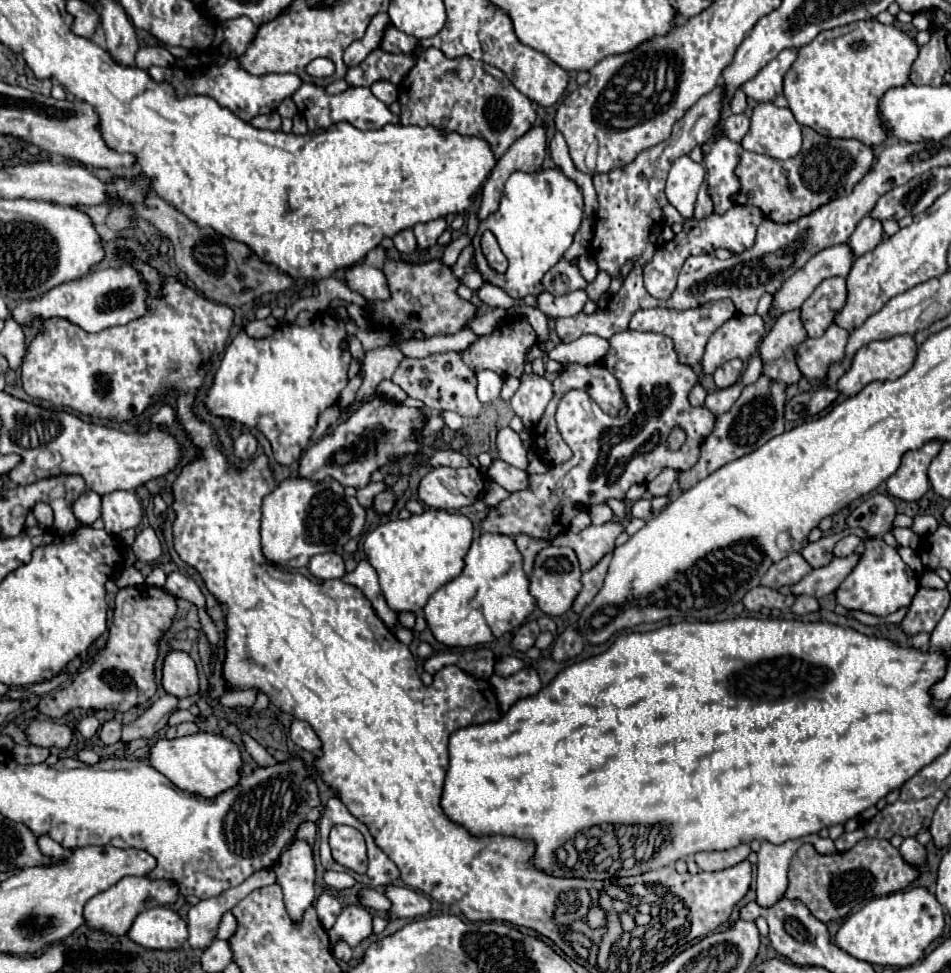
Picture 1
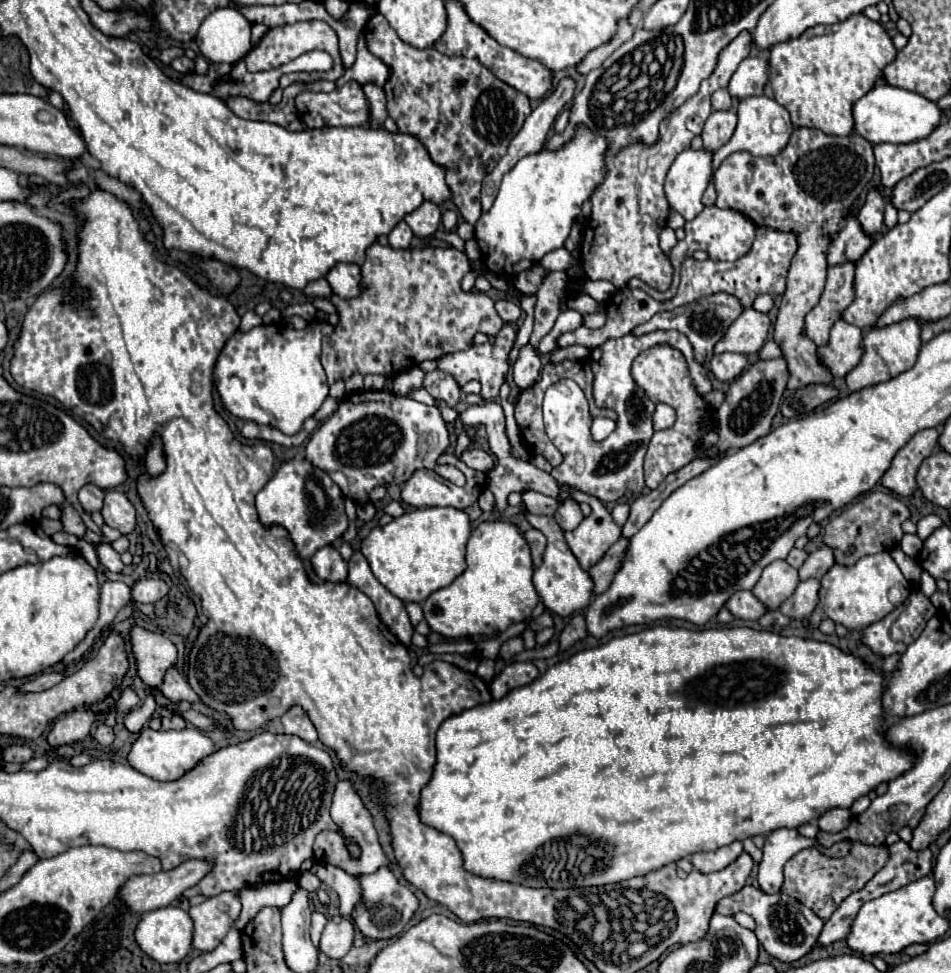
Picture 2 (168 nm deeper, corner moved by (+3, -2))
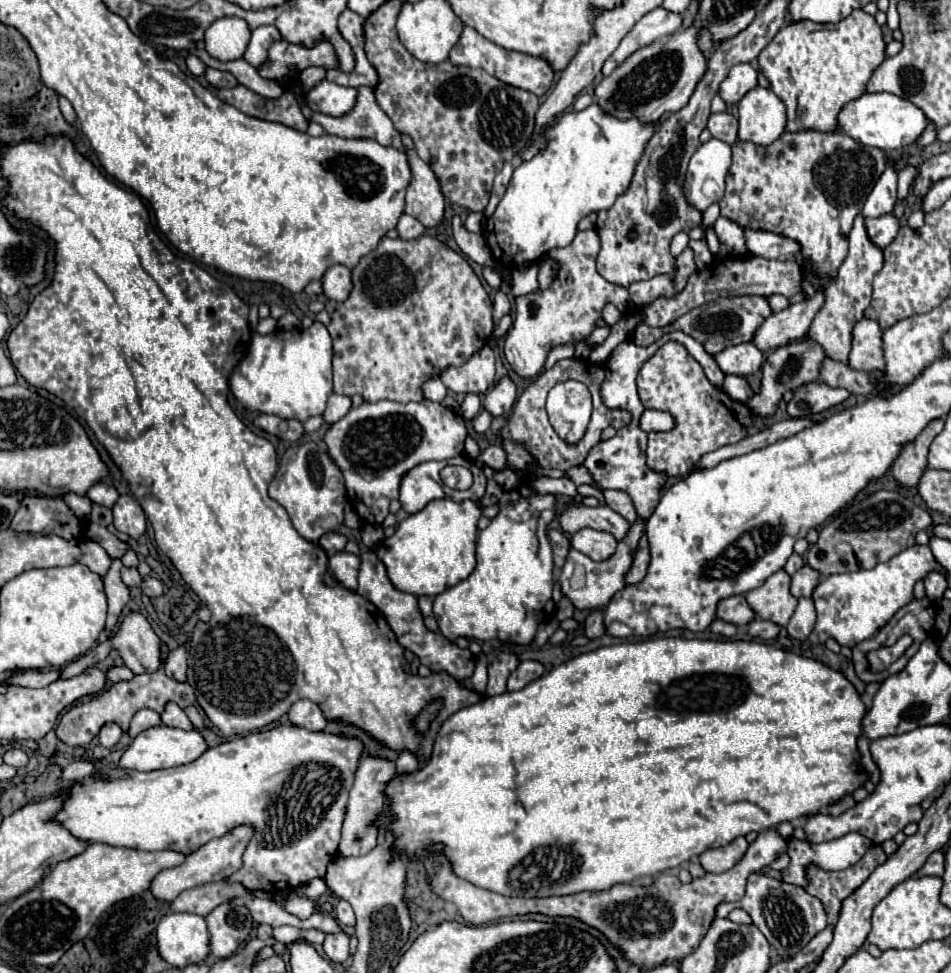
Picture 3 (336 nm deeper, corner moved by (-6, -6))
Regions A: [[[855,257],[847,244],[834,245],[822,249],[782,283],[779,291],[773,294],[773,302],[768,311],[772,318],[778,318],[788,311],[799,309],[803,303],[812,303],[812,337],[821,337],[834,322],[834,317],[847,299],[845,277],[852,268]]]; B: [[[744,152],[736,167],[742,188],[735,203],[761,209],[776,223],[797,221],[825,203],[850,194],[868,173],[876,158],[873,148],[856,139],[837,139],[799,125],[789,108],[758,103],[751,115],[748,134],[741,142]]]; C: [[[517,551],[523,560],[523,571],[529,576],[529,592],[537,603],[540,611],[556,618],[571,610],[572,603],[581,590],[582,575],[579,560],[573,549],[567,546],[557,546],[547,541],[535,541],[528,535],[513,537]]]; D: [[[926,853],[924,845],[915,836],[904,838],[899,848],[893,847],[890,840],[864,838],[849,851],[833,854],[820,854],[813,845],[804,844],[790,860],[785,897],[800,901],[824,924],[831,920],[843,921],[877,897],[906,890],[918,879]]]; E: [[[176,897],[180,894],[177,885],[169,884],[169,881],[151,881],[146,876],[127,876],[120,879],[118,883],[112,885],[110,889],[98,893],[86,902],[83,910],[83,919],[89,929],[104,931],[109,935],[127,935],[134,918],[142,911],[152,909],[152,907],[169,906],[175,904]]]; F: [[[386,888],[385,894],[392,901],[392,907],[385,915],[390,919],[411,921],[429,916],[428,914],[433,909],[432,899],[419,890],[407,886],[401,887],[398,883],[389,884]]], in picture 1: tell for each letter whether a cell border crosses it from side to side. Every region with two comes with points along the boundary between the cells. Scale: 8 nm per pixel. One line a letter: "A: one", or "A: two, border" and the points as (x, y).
A: two, border (844, 278), (842, 276), (826, 278), (804, 302)
B: two, border (803, 126), (799, 151), (790, 158), (780, 160), (767, 154), (745, 150)
C: two, border (549, 543), (535, 555), (529, 575)
D: two, border (899, 848), (898, 853), (918, 868)
E: one
F: one

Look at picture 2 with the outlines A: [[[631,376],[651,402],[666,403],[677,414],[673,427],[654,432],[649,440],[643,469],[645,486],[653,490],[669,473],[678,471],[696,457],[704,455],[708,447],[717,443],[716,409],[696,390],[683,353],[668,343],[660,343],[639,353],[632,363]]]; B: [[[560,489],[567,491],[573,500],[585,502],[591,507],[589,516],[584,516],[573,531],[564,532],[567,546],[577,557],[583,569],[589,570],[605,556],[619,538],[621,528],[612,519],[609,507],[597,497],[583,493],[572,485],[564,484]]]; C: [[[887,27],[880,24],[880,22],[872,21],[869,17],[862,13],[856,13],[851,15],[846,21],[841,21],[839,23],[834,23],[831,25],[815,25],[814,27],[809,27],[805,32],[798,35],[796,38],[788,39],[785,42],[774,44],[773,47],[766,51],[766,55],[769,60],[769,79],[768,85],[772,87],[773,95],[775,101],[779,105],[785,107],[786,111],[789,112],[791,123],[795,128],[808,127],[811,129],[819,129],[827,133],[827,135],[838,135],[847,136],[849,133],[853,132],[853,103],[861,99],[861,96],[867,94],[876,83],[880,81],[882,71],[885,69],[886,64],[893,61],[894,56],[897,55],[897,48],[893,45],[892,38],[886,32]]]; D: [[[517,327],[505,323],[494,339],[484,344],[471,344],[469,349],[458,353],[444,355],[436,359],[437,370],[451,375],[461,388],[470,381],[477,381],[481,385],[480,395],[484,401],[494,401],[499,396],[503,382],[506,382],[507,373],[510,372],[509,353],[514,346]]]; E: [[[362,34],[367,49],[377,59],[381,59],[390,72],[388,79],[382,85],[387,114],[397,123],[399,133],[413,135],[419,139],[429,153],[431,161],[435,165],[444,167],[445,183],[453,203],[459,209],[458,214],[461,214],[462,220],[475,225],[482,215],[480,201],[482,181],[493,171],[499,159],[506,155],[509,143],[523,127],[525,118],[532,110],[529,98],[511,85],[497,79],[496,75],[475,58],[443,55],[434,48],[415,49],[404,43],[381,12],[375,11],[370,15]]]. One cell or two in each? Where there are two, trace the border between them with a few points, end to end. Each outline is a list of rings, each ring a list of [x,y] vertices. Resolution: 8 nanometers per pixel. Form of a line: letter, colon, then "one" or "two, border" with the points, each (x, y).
A: one
B: one
C: one
D: one
E: one

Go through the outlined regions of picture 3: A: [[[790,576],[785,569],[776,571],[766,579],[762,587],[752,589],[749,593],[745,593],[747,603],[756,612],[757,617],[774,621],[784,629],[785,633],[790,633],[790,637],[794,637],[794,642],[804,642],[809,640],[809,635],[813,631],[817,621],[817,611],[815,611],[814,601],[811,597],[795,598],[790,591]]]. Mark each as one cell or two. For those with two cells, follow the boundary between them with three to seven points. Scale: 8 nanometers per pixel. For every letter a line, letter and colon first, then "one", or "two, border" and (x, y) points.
A: two, border (799, 598), (792, 614), (784, 629)

